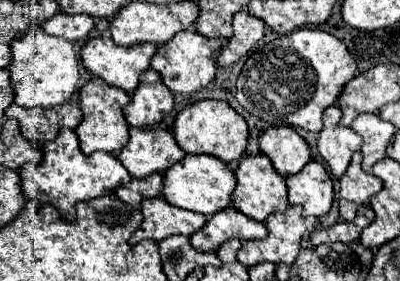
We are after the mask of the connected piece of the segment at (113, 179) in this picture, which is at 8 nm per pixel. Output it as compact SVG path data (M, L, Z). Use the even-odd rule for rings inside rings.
M61 128L57 138L43 146L43 160L37 164L25 164L19 170L19 176L27 199L49 202L53 208L57 208L59 216L67 220L73 220L73 206L77 202L111 194L123 182L131 180L127 168L117 156L109 152L93 152L91 156L85 156L79 148L79 138L71 128Z

